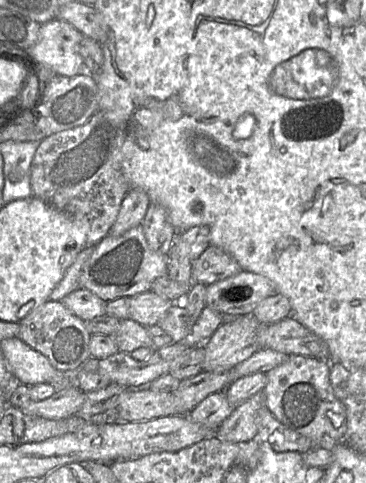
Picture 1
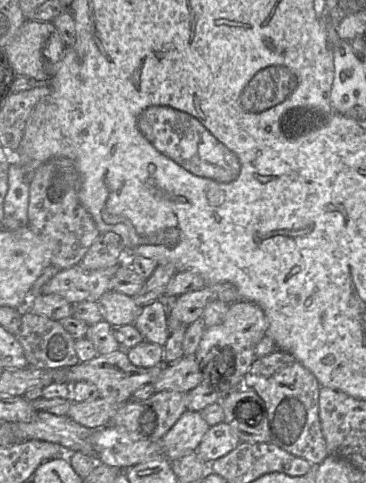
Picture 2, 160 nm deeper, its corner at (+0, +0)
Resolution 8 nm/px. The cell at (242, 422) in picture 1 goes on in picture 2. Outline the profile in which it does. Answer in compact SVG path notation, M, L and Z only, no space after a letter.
M226 422L211 426L196 449L198 457L210 464L235 449L241 442L238 435Z

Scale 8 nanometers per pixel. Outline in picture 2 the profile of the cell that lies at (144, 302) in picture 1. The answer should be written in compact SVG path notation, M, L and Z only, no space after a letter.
M110 290L104 293L98 300L103 320L112 326L122 326L133 324L141 313L133 297Z

